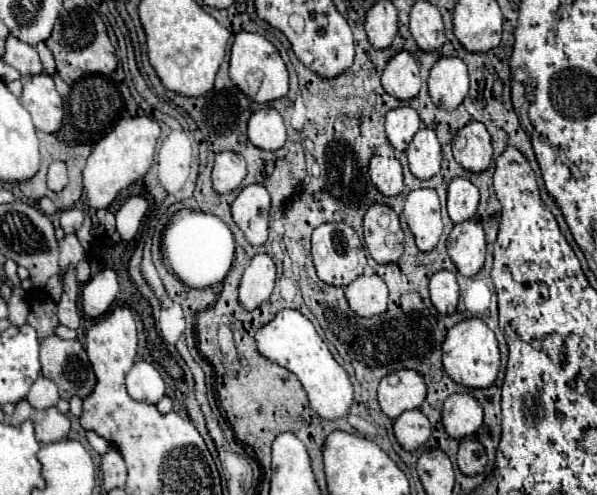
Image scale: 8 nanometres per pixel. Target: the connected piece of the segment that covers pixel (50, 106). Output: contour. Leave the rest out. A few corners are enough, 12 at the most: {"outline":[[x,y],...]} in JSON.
{"outline":[[46,73],[24,79],[22,105],[34,127],[56,133],[64,101]]}

